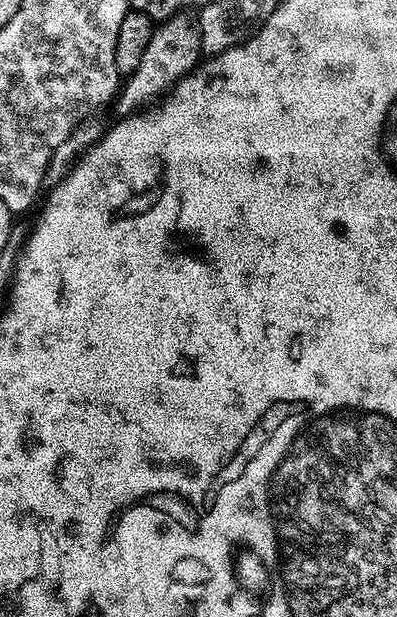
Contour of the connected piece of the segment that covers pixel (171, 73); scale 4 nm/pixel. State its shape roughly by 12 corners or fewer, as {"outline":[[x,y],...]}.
{"outline":[[154,26],[139,69],[116,96],[128,117],[168,95],[202,62],[201,31]]}

